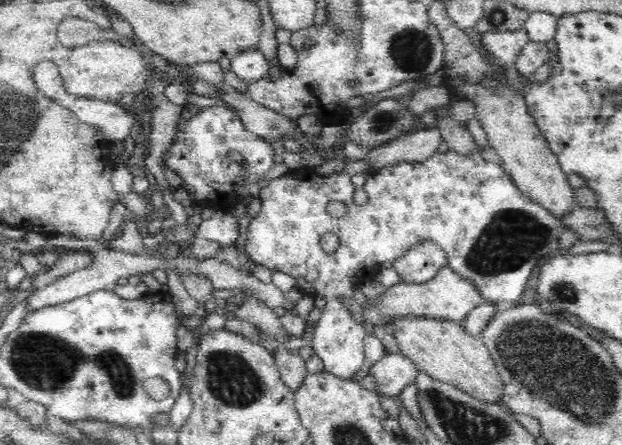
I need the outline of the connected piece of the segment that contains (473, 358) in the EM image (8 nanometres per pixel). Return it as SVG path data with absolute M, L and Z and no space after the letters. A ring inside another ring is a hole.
M401 314L391 318L388 330L395 338L401 354L410 358L419 371L425 371L435 380L452 384L477 400L500 402L503 382L495 361L480 336L469 335L463 323Z

